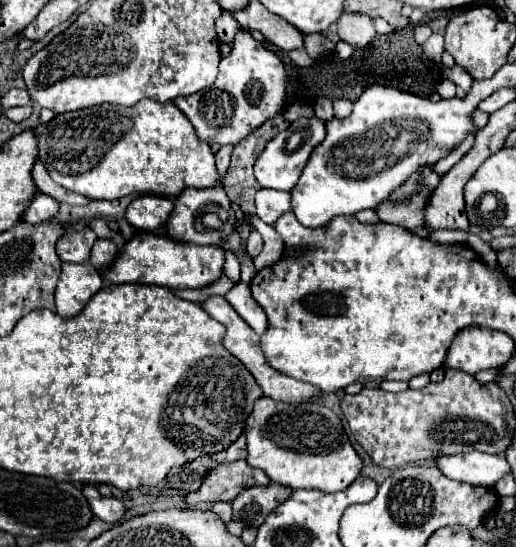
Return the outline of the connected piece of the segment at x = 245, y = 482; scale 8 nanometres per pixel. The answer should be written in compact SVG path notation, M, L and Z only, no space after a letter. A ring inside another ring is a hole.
M246 461L238 463L224 463L222 469L212 471L200 491L188 493L188 505L196 505L200 501L234 501L244 489L254 485L266 485L270 479L262 469L250 467Z

